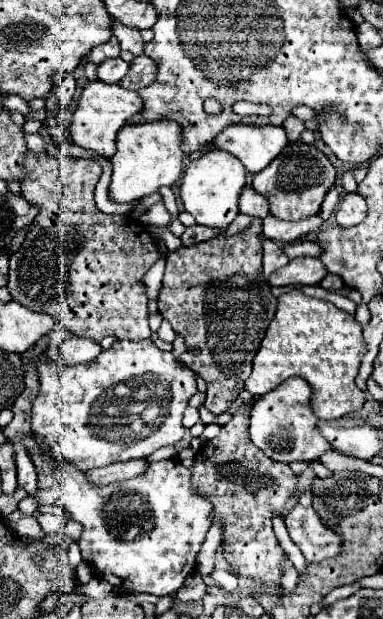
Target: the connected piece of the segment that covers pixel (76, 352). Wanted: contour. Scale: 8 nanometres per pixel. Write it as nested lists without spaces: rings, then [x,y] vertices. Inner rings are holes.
[[[56,333],[50,335],[50,345],[48,345],[48,357],[60,365],[88,365],[102,353],[102,347],[94,341],[86,341],[82,337],[72,337],[64,339]]]

